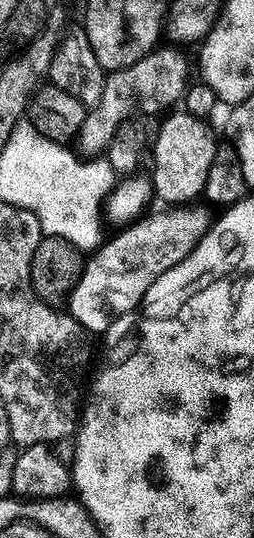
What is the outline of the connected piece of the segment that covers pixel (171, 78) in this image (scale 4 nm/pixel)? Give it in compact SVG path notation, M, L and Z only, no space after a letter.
M159 45L155 47L153 51L149 51L149 53L147 53L140 61L136 61L135 63L133 63L132 65L128 65L127 67L119 67L117 69L111 70L109 74L107 74L106 84L104 85L104 93L100 95L100 101L97 103L95 107L91 108L90 110L87 110L86 116L84 117L84 125L80 125L80 133L78 134L78 137L76 140L76 147L77 146L79 147L79 148L77 147L77 150L81 152L83 156L86 156L86 157L101 156L103 152L105 152L106 146L110 144L110 142L112 141L112 137L116 133L116 129L118 128L118 126L120 126L120 124L122 123L127 122L127 120L129 120L131 116L133 116L133 115L130 115L133 113L133 111L154 111L157 109L158 91L170 91L170 95L172 98L181 100L183 96L185 96L187 86L192 79L192 76L190 76L190 67L192 71L191 60L189 63L189 61L186 60L185 53L182 51L185 51L185 50L179 49L177 46L174 46L174 45Z

